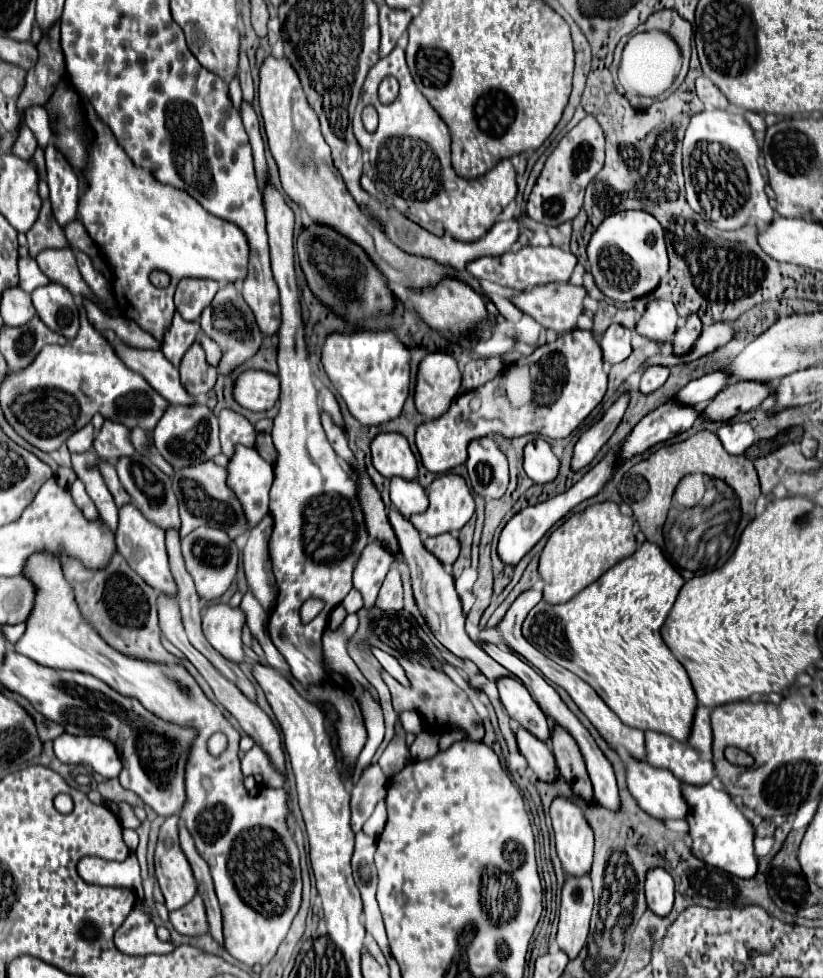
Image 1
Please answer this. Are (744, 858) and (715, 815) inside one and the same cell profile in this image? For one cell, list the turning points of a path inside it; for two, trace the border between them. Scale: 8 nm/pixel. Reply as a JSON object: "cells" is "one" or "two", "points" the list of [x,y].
{"cells":"one","points":[[745,845]]}

